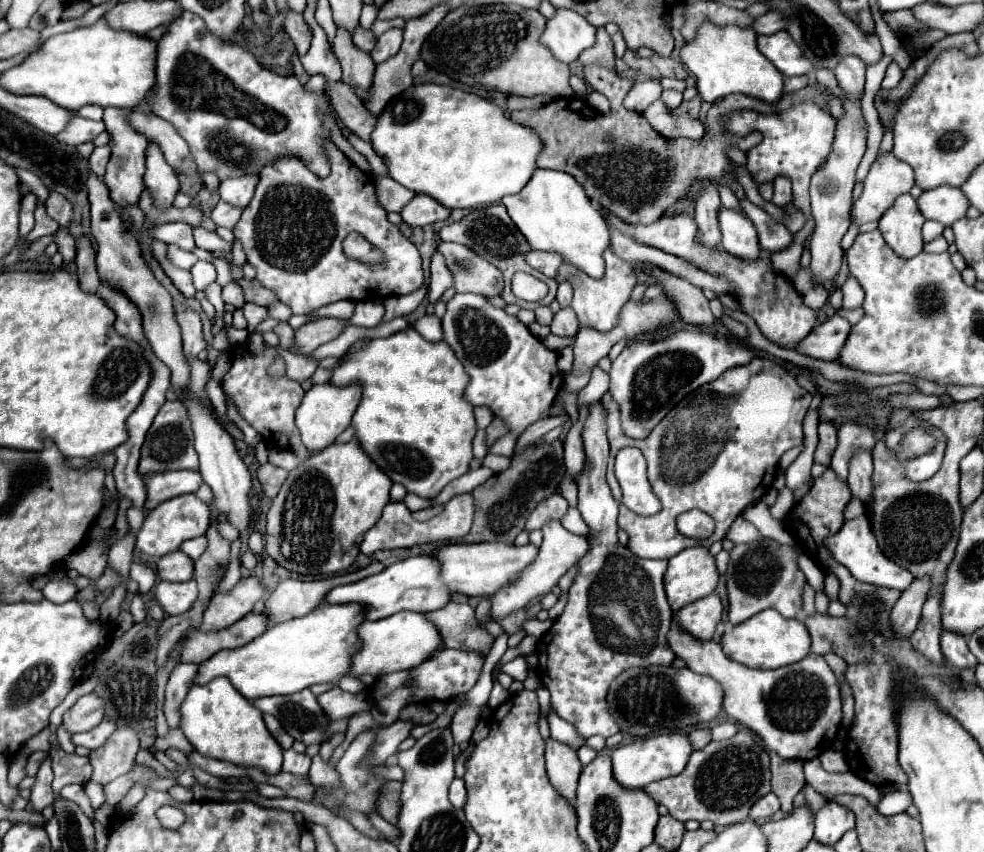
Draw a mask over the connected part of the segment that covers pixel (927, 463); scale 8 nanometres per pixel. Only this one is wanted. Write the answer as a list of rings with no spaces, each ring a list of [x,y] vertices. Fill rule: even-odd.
[[[927,427],[927,429],[935,437],[935,447],[927,455],[909,459],[905,463],[905,477],[911,479],[911,481],[931,479],[939,471],[939,467],[941,467],[941,459],[943,459],[943,453],[945,453],[943,433],[939,433],[939,429],[935,429],[935,427]]]

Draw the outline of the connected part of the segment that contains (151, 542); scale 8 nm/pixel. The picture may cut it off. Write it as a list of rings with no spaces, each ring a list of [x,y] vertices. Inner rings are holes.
[[[187,493],[187,495],[179,495],[171,501],[161,503],[159,507],[155,507],[155,511],[151,511],[145,521],[143,527],[137,533],[137,543],[135,547],[141,553],[153,555],[153,557],[163,557],[167,553],[173,553],[181,547],[183,541],[187,539],[195,539],[207,533],[211,525],[211,509],[207,503],[203,503],[201,499],[197,499],[195,493]]]

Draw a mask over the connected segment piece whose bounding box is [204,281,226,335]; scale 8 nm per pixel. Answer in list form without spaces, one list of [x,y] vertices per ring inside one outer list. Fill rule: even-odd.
[[[215,281],[211,285],[209,285],[206,289],[204,289],[204,293],[209,302],[214,306],[216,311],[215,325],[213,325],[213,333],[217,335],[217,331],[221,329],[221,327],[225,326],[223,316],[226,313],[225,311],[225,303],[222,299],[222,287]]]

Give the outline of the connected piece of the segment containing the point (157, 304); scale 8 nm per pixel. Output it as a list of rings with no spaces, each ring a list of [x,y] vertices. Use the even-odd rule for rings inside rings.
[[[91,173],[89,181],[87,181],[87,187],[89,187],[89,203],[91,203],[91,233],[97,241],[97,273],[107,287],[113,287],[115,291],[121,291],[129,301],[133,301],[137,305],[137,309],[143,315],[145,339],[149,341],[153,353],[171,369],[171,387],[173,387],[173,391],[177,395],[183,395],[183,391],[185,391],[185,387],[189,385],[189,379],[191,379],[191,367],[189,367],[189,363],[185,359],[185,353],[183,353],[181,327],[175,319],[175,309],[173,309],[171,295],[155,279],[155,275],[151,273],[147,263],[143,261],[141,249],[139,249],[137,239],[133,237],[133,233],[125,231],[125,227],[123,227],[125,223],[119,217],[119,213],[115,211],[117,205],[111,201],[107,185],[97,175]]]

